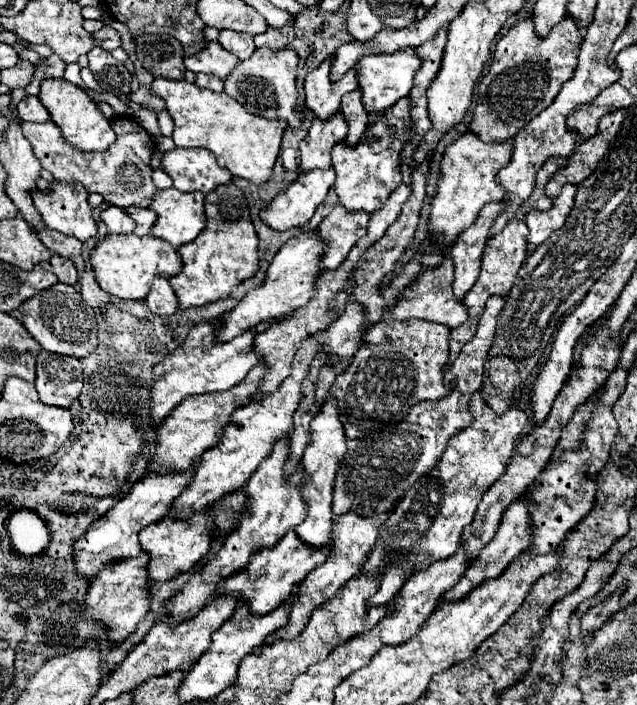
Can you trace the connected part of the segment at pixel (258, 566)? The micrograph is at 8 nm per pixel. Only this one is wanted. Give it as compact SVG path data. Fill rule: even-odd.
M291 530L273 548L265 548L265 550L255 552L255 556L251 556L251 562L247 564L245 570L237 572L235 576L229 576L227 580L221 580L215 596L233 592L239 598L239 602L243 602L251 608L253 616L263 616L263 614L279 608L279 604L283 604L291 596L293 586L299 584L307 576L307 572L311 572L313 568L323 564L329 550L331 550L331 546L321 548L321 550L307 548Z

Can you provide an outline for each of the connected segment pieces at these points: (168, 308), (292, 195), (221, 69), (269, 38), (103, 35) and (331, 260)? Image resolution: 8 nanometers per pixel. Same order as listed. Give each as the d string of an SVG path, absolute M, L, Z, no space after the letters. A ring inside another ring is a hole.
M155 278L153 280L151 290L145 298L145 304L149 306L149 310L153 314L159 314L159 316L171 316L179 306L177 296L175 296L167 278Z
M329 168L329 170L311 170L307 174L299 174L299 178L293 184L289 184L289 188L285 192L277 194L275 200L259 212L259 218L277 232L285 232L289 228L299 228L299 226L303 226L311 220L315 208L325 200L325 196L327 196L329 188L333 186L333 182L335 182L335 170L333 168Z
M205 42L203 50L185 58L185 68L195 74L203 72L225 80L231 68L235 68L235 62L239 62L239 58L227 52L219 42Z
M291 24L283 26L283 28L271 28L267 26L267 30L263 34L257 34L255 36L255 46L267 46L267 48L273 48L273 50L279 50L279 48L285 48L295 36L295 30L291 28Z
M105 26L105 28L101 28L99 32L95 32L93 34L95 36L95 42L97 42L97 46L101 46L103 50L115 50L115 48L119 48L121 46L121 38L119 38L119 32L117 30L113 30L111 26Z
M335 206L331 214L317 226L317 236L325 244L323 256L319 262L319 270L335 270L349 250L357 244L361 236L367 232L369 212L343 212L343 208Z

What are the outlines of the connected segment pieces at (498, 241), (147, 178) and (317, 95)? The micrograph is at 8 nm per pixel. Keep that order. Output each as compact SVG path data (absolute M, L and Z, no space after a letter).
M567 158L549 160L549 162L539 170L535 188L533 188L531 196L529 196L529 198L521 204L521 208L517 210L515 220L509 220L507 226L501 230L501 234L497 234L497 236L493 236L491 240L487 240L487 246L485 246L485 250L483 250L483 260L481 260L481 276L479 276L479 280L475 282L475 286L465 294L465 300L463 300L465 306L467 306L469 318L467 318L467 322L465 322L461 328L451 330L451 334L449 334L449 350L451 350L451 352L459 352L459 350L463 348L463 344L469 342L469 340L475 336L477 322L479 322L479 318L481 318L481 314L483 314L483 310L485 310L485 302L487 302L491 296L503 296L503 298L505 298L505 296L509 294L509 290L511 290L511 286L513 286L513 282L515 282L515 278L517 278L517 272L519 272L519 268L521 268L521 264L523 264L523 260L525 260L525 256L527 256L527 242L525 242L525 238L527 238L529 230L527 230L527 226L523 224L523 218L525 218L527 212L531 212L531 210L535 210L535 208L541 208L541 210L551 208L553 198L549 198L549 196L545 194L545 184L547 184L547 180L557 172L557 168L561 168L565 162L567 162Z
M119 116L111 120L111 128L117 134L117 142L111 144L103 152L79 152L63 140L59 128L51 122L33 124L23 122L23 134L31 142L35 156L39 158L41 166L53 174L59 182L77 182L83 184L87 192L101 194L109 204L127 208L127 204L139 204L149 206L151 196L157 192L153 180L151 180L151 154L155 150L153 138L131 118L131 116Z
M327 58L319 68L307 74L305 78L305 108L309 108L319 120L331 118L339 110L339 102L343 94L357 90L355 70L349 70L341 80L329 80L331 58Z

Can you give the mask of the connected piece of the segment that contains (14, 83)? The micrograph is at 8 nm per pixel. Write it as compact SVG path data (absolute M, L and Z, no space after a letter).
M19 60L13 68L1 70L1 82L11 90L25 88L31 82L31 76L33 76L33 64L27 60Z

